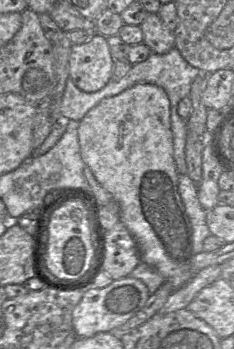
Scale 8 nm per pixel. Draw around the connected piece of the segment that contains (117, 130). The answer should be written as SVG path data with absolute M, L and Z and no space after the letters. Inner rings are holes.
M136 84L122 93L102 99L96 106L89 110L79 122L78 141L80 154L85 165L92 171L99 184L108 191L113 200L120 207L120 221L126 226L137 242L141 262L153 267L163 278L168 280L182 272L190 270L192 253L192 228L186 210L178 191L179 174L173 157L173 135L170 123L170 101L166 92L153 84Z

